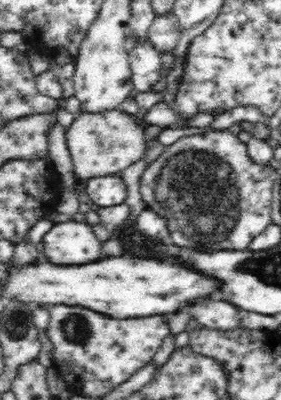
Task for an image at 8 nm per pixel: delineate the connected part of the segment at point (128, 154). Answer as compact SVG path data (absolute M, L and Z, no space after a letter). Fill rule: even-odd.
M118 109L82 110L65 127L64 141L79 180L117 175L142 155L145 137L135 116Z

